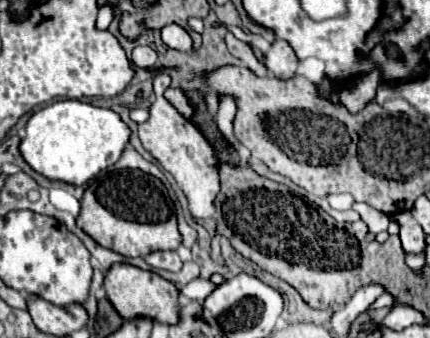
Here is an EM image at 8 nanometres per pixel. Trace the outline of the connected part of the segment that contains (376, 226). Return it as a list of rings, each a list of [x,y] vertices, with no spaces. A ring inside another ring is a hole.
[[[355,204],[355,210],[359,212],[359,216],[363,218],[363,222],[369,226],[369,232],[373,234],[379,234],[383,230],[387,230],[387,224],[389,224],[389,216],[371,208],[369,204]]]

